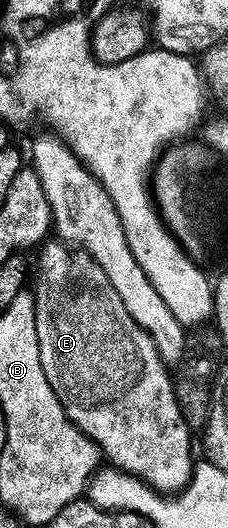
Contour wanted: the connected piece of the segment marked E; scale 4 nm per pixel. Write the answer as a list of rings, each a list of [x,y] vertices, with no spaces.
[[[61,263],[57,271],[46,277],[45,291],[53,311],[42,310],[38,324],[44,369],[59,401],[76,427],[108,458],[109,455],[113,458],[112,466],[116,470],[138,476],[162,493],[184,491],[195,474],[193,443],[189,440],[189,426],[179,409],[174,380],[169,380],[170,368],[159,357],[149,334],[127,313],[108,283],[81,283],[69,288],[68,271],[68,265]]]

